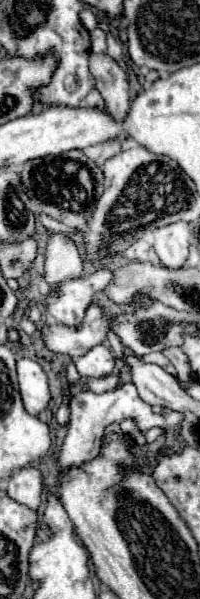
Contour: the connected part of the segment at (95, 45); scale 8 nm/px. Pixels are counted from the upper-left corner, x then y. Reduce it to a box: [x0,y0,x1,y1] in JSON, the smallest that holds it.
[90,28,106,52]

